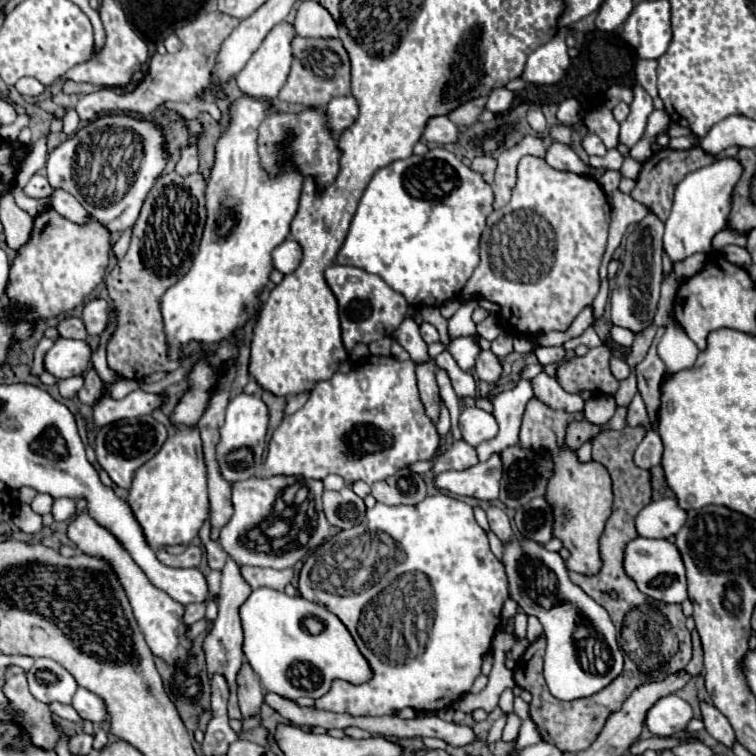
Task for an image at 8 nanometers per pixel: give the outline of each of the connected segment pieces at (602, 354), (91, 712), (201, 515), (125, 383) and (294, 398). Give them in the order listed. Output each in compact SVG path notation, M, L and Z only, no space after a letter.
M606 345L590 349L582 357L572 357L558 365L556 379L568 393L582 395L590 391L594 395L614 395L620 381L610 371L612 353Z
M82 687L76 691L72 707L78 711L82 719L88 719L92 723L104 723L110 719L110 713L106 713L106 705L102 705L102 699Z
M176 429L162 449L146 463L128 489L126 503L130 505L142 533L152 549L168 545L188 545L196 535L204 519L208 517L208 489L206 489L206 465L202 459L200 431Z
M121 379L113 385L110 397L113 399L122 399L131 391L135 391L138 388L139 385L136 380Z
M302 393L302 395L290 395L290 397L286 399L284 415L290 415L290 413L298 411L298 409L300 409L300 407L306 403L306 399L308 399L308 393Z

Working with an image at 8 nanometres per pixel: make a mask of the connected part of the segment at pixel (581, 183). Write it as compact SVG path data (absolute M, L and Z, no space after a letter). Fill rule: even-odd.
M526 155L518 163L518 179L510 203L492 211L486 219L486 229L480 239L480 263L464 285L460 299L486 299L500 305L500 325L522 337L536 337L548 331L568 331L578 313L586 305L592 305L598 295L598 269L606 249L608 225L610 205L594 177L560 171L546 165L542 157Z

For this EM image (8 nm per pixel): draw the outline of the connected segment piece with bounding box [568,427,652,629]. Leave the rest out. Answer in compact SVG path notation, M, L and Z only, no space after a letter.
M636 427L636 429L622 429L622 431L604 431L600 435L594 437L592 441L592 459L600 461L610 477L612 477L612 489L614 489L614 503L612 503L612 515L608 519L608 525L600 537L600 553L602 553L602 569L594 575L594 577L582 577L580 573L568 571L570 573L570 581L574 581L576 585L584 587L584 591L596 601L600 603L608 613L612 623L620 629L622 619L626 617L626 613L638 605L646 603L646 595L642 595L638 591L638 587L634 585L634 581L624 573L622 567L622 553L624 553L624 545L634 539L638 533L634 529L634 517L638 515L640 509L644 509L650 503L650 473L636 467L632 461L634 449L636 445L642 441L644 437L644 429Z

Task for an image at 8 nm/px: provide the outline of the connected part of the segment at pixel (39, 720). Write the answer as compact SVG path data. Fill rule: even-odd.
M16 673L8 677L2 691L10 701L6 711L12 717L10 723L20 729L18 735L28 737L30 743L38 749L54 749L64 735L62 727L54 721L54 713L50 711L50 707L34 699L34 695L28 691L26 675Z

